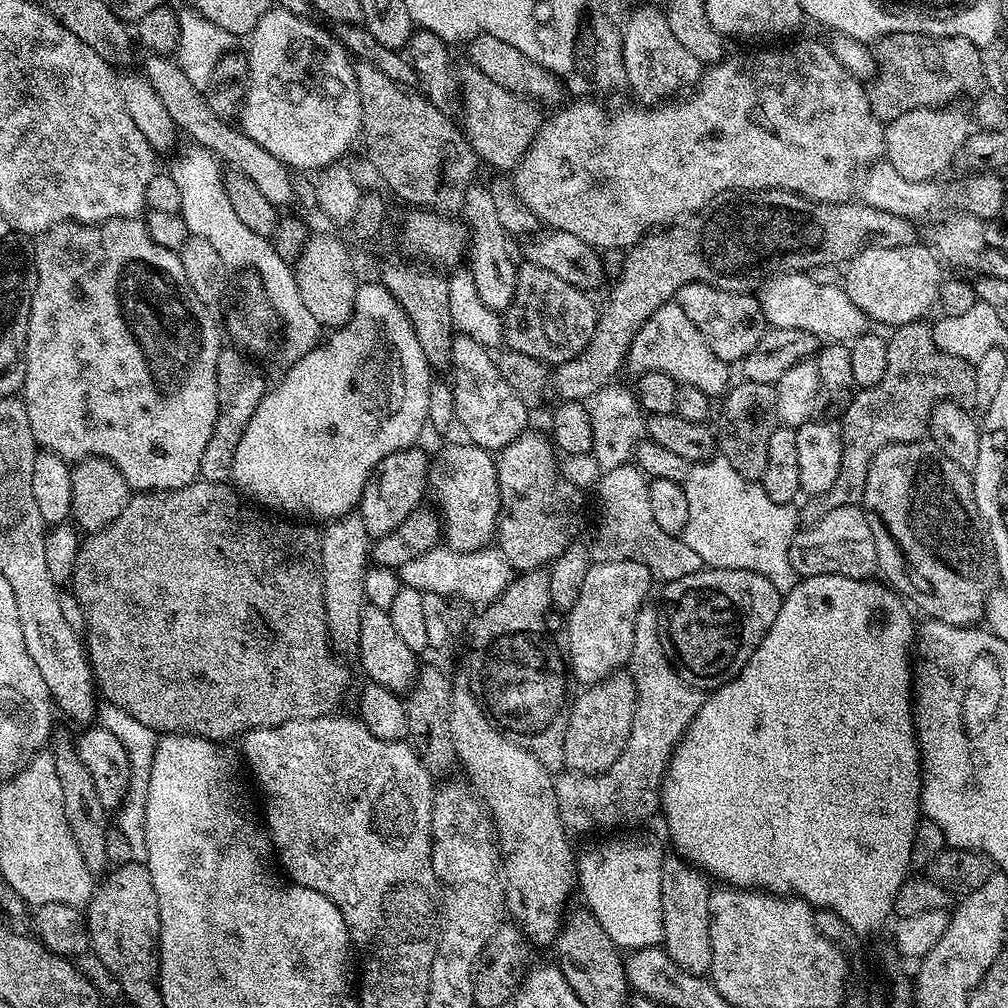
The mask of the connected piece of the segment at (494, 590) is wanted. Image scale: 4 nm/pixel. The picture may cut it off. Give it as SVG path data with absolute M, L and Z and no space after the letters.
M437 546L431 548L426 554L406 562L398 570L398 575L403 587L413 588L423 593L438 594L445 598L457 596L455 598L457 601L467 602L469 605L487 606L494 603L512 584L514 569L511 562L496 546L473 552L459 552L447 546Z

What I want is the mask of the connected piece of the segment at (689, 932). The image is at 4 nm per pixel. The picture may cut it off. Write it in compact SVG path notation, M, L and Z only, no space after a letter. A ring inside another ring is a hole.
M675 854L665 855L662 866L662 947L679 968L695 976L704 976L712 970L710 922L713 912L708 905L709 891L709 877L696 865Z

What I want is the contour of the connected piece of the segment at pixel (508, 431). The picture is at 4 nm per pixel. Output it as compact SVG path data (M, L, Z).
M452 337L452 363L450 365L450 385L454 398L456 423L469 441L480 448L499 450L514 442L529 427L529 405L523 398L514 394L514 389L506 378L502 378L499 363L491 356L489 349L483 344L474 342L474 338Z

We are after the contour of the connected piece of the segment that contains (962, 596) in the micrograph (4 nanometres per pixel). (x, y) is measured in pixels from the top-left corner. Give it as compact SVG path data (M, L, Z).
M915 440L913 443L887 444L870 462L870 474L866 474L866 490L862 507L868 513L870 530L874 534L874 550L876 551L876 566L881 576L901 597L907 598L913 605L917 604L925 613L927 619L946 622L950 626L971 628L979 625L984 618L984 607L988 596L998 587L998 573L996 570L996 556L992 553L992 541L988 539L988 527L984 524L982 514L978 510L978 502L974 498L974 486L969 469L958 466L946 458L936 449L936 444L931 440Z

